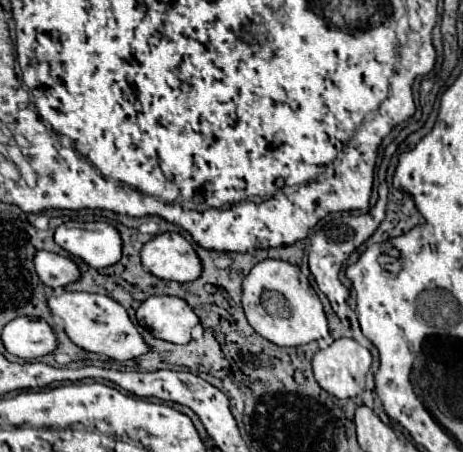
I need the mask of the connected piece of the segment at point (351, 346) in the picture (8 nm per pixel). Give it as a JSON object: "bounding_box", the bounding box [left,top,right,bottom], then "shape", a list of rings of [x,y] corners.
{"bounding_box":[312,338,372,400],"shape":[[[352,338],[336,340],[326,350],[318,350],[312,360],[314,378],[320,384],[320,388],[324,388],[328,394],[332,394],[340,400],[354,398],[364,392],[364,376],[370,370],[370,364],[372,364],[372,354]]]}

